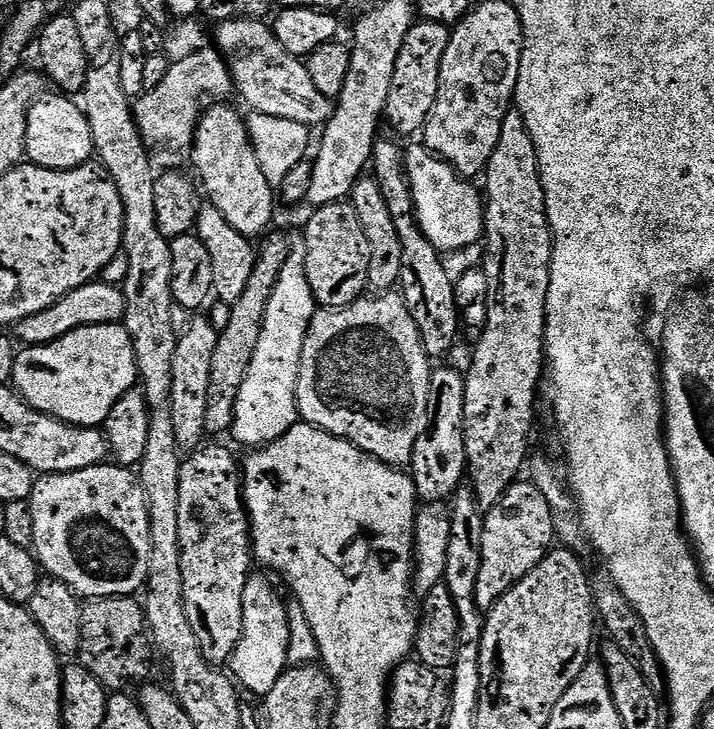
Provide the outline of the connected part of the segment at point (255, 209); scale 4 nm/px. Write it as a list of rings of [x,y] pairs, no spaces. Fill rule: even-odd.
[[[225,102],[204,111],[192,137],[190,155],[207,203],[216,208],[218,214],[238,230],[238,234],[260,238],[273,227],[272,211],[278,200],[273,184],[266,182],[266,174],[262,174],[262,166],[258,166],[258,154],[254,154],[245,117],[240,117],[232,106]]]

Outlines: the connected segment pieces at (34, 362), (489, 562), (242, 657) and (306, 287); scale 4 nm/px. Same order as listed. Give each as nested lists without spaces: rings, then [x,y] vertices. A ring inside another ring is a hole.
[[[123,323],[86,326],[66,334],[40,348],[25,347],[17,351],[12,384],[31,408],[37,408],[48,416],[58,418],[79,428],[94,428],[103,425],[104,419],[114,406],[127,397],[131,388],[137,387],[136,359],[130,334]]]
[[[517,482],[493,508],[487,509],[482,534],[482,570],[478,572],[476,601],[482,610],[495,604],[530,570],[534,570],[553,551],[556,516],[552,513],[549,493],[534,482]]]
[[[259,574],[249,576],[242,594],[242,638],[230,661],[235,683],[245,693],[265,698],[278,682],[279,676],[289,667],[289,646],[290,622],[285,597],[276,593],[275,586],[266,577]]]
[[[296,242],[291,245],[289,258],[282,266],[277,285],[274,286],[266,306],[258,348],[250,359],[249,370],[238,392],[237,405],[234,406],[230,436],[238,443],[245,444],[245,449],[255,450],[263,448],[265,444],[273,444],[300,420],[300,411],[296,405],[296,387],[302,346],[312,316],[317,310],[316,299],[312,296],[310,282],[306,278],[304,245]]]

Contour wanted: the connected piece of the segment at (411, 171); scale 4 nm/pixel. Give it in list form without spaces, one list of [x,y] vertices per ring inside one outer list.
[[[412,143],[416,144],[407,145],[407,147],[404,148],[404,169],[408,175],[410,190],[414,198],[416,221],[422,230],[422,234],[426,234],[426,238],[430,238],[430,242],[442,254],[460,252],[463,248],[470,247],[471,244],[479,245],[484,238],[484,205],[486,203],[481,189],[479,192],[479,190],[472,185],[475,183],[473,183],[471,179],[459,176],[445,160],[440,159],[440,157],[434,153],[428,151],[423,143]]]

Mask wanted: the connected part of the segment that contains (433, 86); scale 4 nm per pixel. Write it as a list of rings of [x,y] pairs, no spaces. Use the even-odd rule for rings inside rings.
[[[429,20],[416,22],[406,34],[405,44],[394,65],[390,96],[386,99],[383,115],[386,124],[397,132],[397,137],[412,136],[415,132],[416,135],[423,133],[424,123],[428,120],[430,110],[434,110],[434,102],[438,98],[438,74],[442,70],[442,54],[446,54],[446,46],[451,37],[449,25]]]

